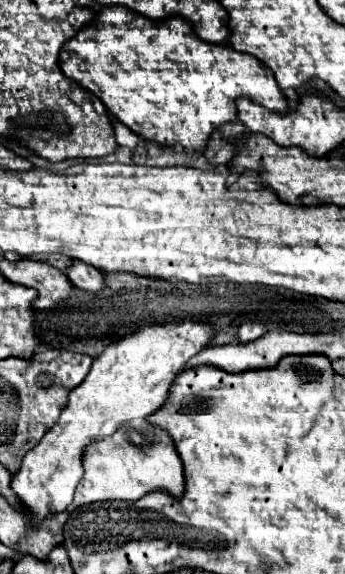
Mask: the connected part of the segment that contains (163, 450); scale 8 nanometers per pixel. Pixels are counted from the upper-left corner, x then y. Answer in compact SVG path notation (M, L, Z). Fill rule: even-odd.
M135 419L121 425L115 435L101 441L93 441L83 455L85 475L75 489L75 505L95 501L137 501L153 491L163 491L171 497L183 497L185 477L183 461L171 441L171 435L159 425L151 425L147 419Z

